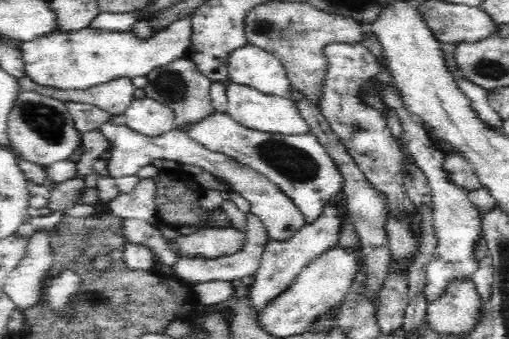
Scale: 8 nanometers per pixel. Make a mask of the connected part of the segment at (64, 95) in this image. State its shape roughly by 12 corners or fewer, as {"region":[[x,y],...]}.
{"region":[[25,75],[19,92],[61,102],[89,103],[124,115],[134,105],[135,87],[115,79],[90,89],[56,89]]}

